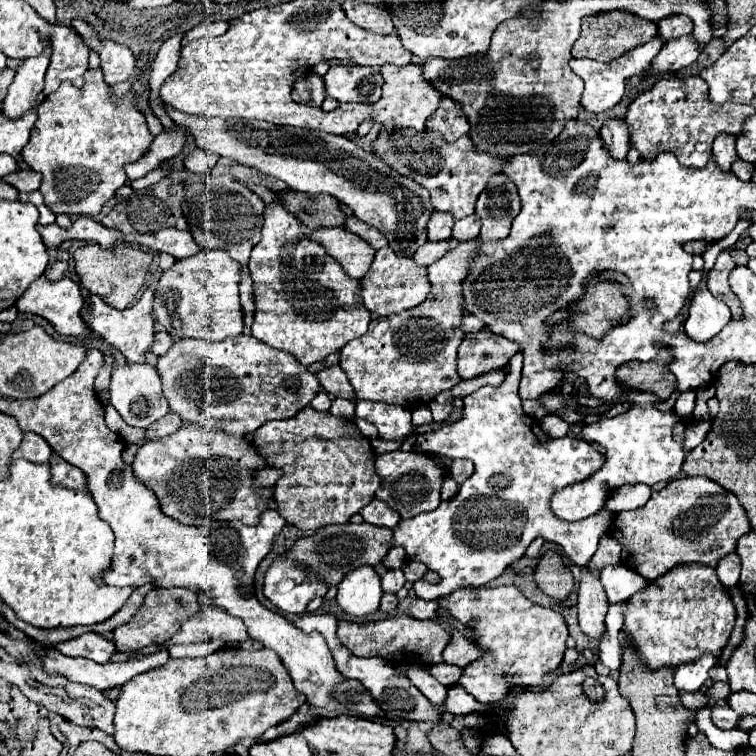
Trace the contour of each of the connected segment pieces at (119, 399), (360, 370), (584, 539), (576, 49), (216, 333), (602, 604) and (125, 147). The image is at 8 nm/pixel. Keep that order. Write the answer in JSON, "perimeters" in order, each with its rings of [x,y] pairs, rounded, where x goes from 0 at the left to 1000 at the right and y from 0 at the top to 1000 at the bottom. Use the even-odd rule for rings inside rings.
{"perimeters":[[[[198,480],[185,483],[159,483],[148,493],[146,507],[146,533],[153,538],[153,544],[161,549],[161,554],[175,565],[196,567],[201,560],[206,560],[212,552],[217,552],[222,541],[222,530],[214,522],[214,504],[212,493]]],[[[606,319],[598,332],[565,353],[571,385],[550,409],[524,414],[524,419],[503,419],[492,425],[492,448],[466,448],[450,464],[450,485],[460,496],[474,528],[505,530],[532,538],[566,536],[582,517],[598,515],[608,496],[603,493],[603,462],[614,448],[608,435],[614,414],[611,372],[624,356],[624,345],[638,319]]],[[[683,467],[675,480],[672,480],[672,499],[667,501],[664,509],[659,512],[635,512],[632,517],[622,520],[614,525],[614,552],[598,562],[587,562],[577,570],[550,575],[550,589],[567,599],[577,599],[601,607],[619,607],[627,612],[627,626],[619,631],[603,657],[598,663],[585,663],[579,673],[571,679],[561,679],[556,684],[545,684],[540,689],[529,689],[521,700],[519,721],[529,721],[537,729],[540,739],[558,742],[569,755],[577,755],[582,761],[582,770],[570,774],[570,778],[552,778],[546,775],[553,791],[569,795],[594,787],[603,779],[611,776],[638,776],[646,769],[656,766],[672,747],[685,742],[698,721],[709,710],[720,710],[722,716],[733,716],[743,721],[751,737],[762,747],[775,747],[778,739],[788,731],[794,710],[802,705],[810,689],[810,679],[796,671],[794,679],[786,679],[783,684],[775,684],[772,689],[741,689],[730,673],[728,673],[728,660],[730,652],[746,647],[749,642],[759,642],[767,636],[775,636],[799,615],[799,602],[788,597],[780,586],[772,581],[757,581],[757,578],[743,578],[743,581],[730,581],[725,578],[709,554],[696,549],[688,536],[685,525],[685,507],[688,507],[688,493],[690,493],[690,467]],[[606,676],[616,676],[611,684]]],[[[804,15],[804,17],[794,17],[794,20],[778,20],[770,25],[770,44],[757,62],[757,75],[778,75],[778,78],[802,83],[802,81],[810,81],[810,78],[820,75],[823,70],[860,54],[868,46],[870,46],[868,30],[852,28],[828,15]]],[[[267,329],[243,345],[233,345],[214,361],[204,382],[204,419],[230,448],[259,446],[294,451],[315,443],[323,435],[323,414],[315,393],[317,366],[317,348],[296,329]]],[[[770,753],[765,763],[765,821],[767,832],[780,845],[799,840],[799,813],[804,808],[804,792],[794,774],[794,758]]],[[[116,91],[106,118],[85,107],[74,123],[48,142],[48,149],[50,157],[40,173],[37,192],[29,197],[29,210],[58,231],[53,245],[58,269],[87,274],[69,276],[71,282],[98,287],[130,284],[138,269],[167,245],[164,218],[188,210],[204,187],[180,139],[180,123],[169,120],[159,131],[151,131],[148,115],[138,107],[132,91]]]]}

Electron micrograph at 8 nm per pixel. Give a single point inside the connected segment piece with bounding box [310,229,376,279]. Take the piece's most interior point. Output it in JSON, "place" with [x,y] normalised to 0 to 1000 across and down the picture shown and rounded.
{"place":[466,333]}

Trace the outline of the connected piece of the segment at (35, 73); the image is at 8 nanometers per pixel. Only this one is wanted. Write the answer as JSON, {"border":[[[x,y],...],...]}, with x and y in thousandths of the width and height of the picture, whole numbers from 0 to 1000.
{"border":[[[66,57],[58,60],[58,70],[53,75],[37,75],[21,91],[21,102],[11,115],[11,126],[3,139],[3,149],[11,155],[26,155],[40,147],[48,136],[48,126],[58,115],[58,97],[66,81]]]}

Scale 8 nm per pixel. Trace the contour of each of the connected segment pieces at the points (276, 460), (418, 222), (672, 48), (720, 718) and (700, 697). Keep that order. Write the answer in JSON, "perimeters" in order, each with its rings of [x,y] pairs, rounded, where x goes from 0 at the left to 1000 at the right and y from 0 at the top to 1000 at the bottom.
{"perimeters":[[[[407,538],[397,541],[386,554],[354,557],[349,565],[339,567],[336,583],[354,615],[376,623],[365,636],[365,676],[399,702],[458,692],[495,660],[503,644],[503,631],[495,620],[497,599],[489,581],[484,581],[463,554]]],[[[220,142],[220,147],[230,163],[251,171],[262,194],[286,205],[307,208],[331,224],[373,237],[389,253],[437,255],[447,266],[458,269],[476,292],[500,303],[526,337],[534,335],[545,340],[545,335],[566,319],[563,295],[574,279],[566,253],[542,234],[516,224],[489,200],[476,197],[455,179],[368,168],[328,157],[302,160],[291,155],[251,155],[246,149],[228,147],[228,142]]],[[[915,46],[897,49],[894,54],[884,54],[878,60],[878,65],[862,81],[860,94],[862,97],[897,94],[902,89],[915,86],[923,78],[923,73],[926,73],[926,65],[921,65],[921,54],[915,54]]],[[[952,925],[942,933],[942,954],[952,964],[971,964],[979,956],[979,943],[974,943],[960,925]]],[[[921,914],[921,917],[899,917],[899,925],[902,925],[902,933],[913,940],[921,940],[931,933],[937,933],[937,922],[929,917],[929,914]]]]}

